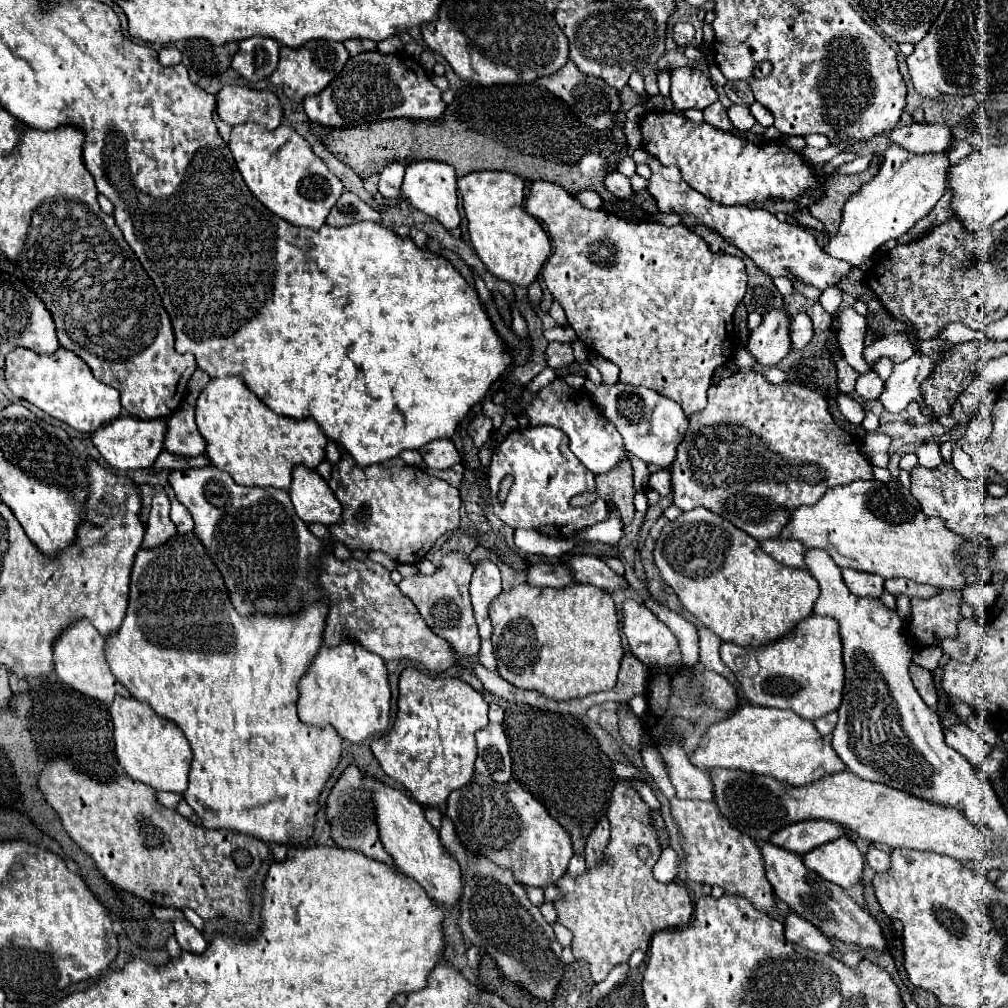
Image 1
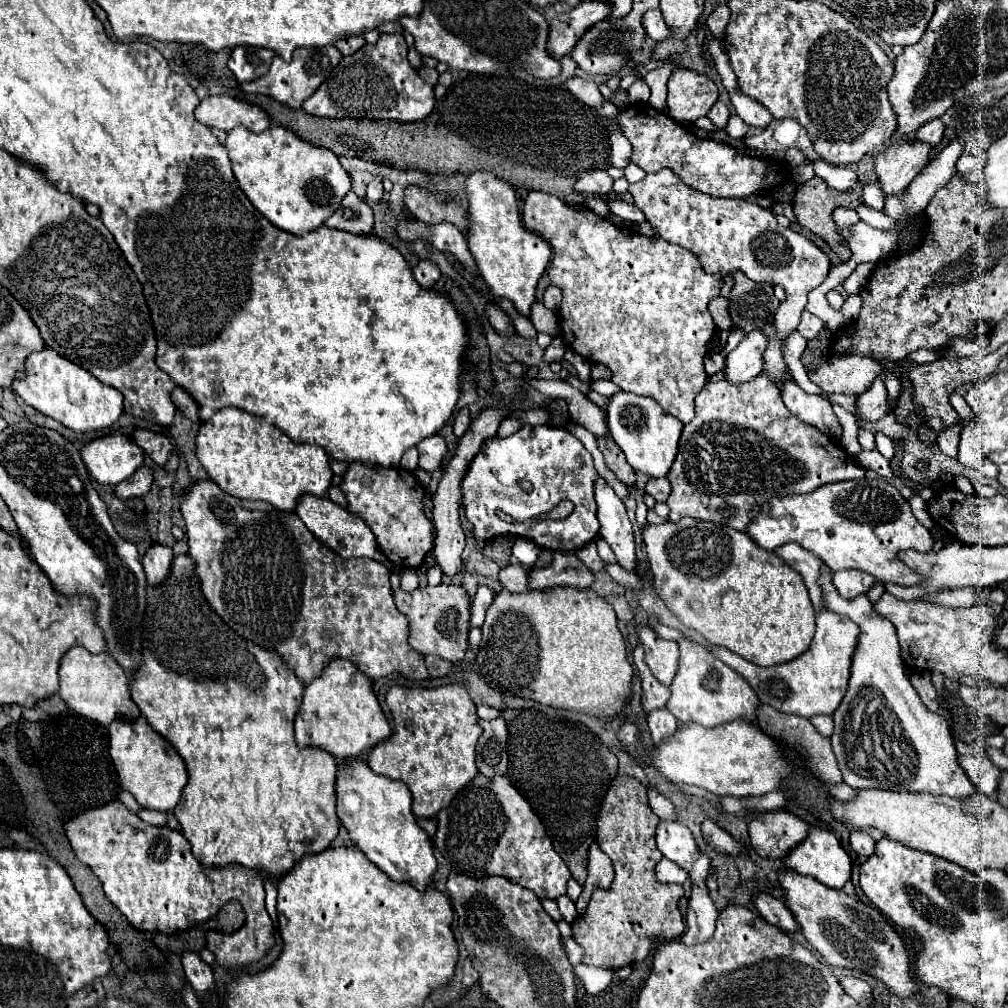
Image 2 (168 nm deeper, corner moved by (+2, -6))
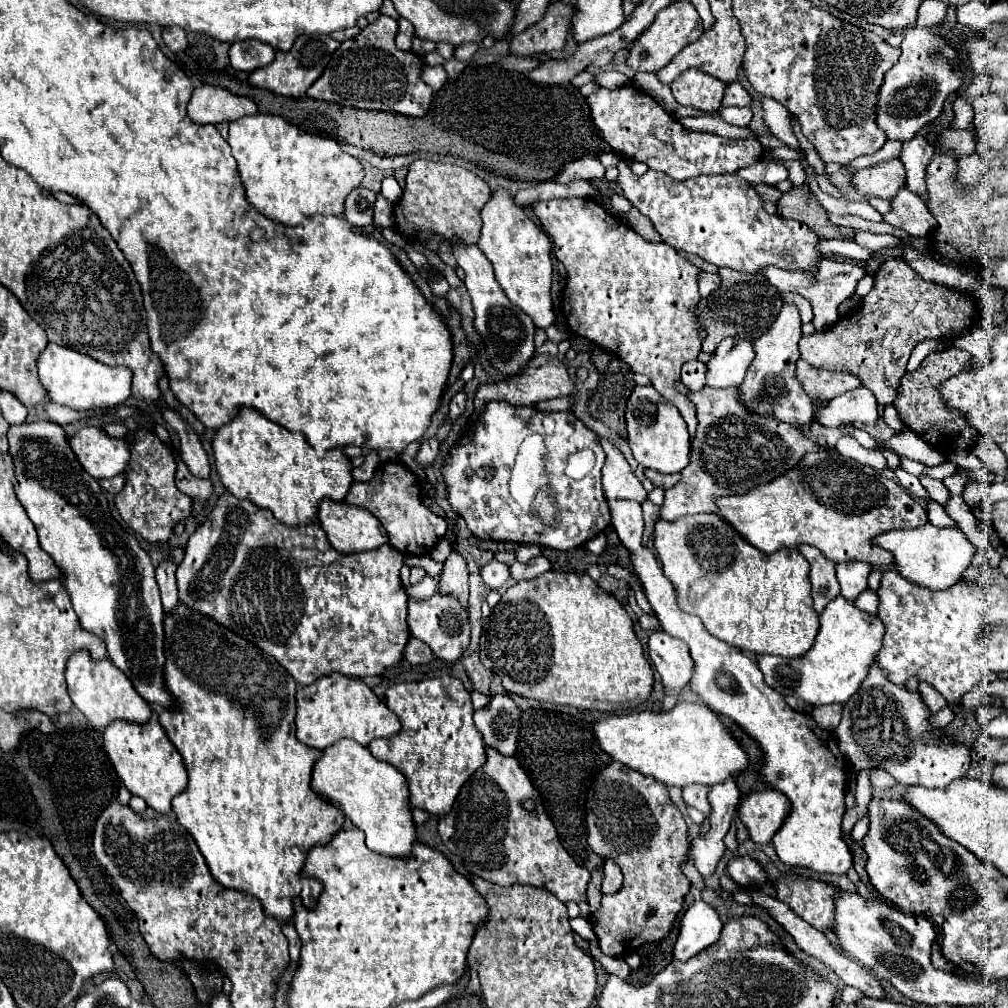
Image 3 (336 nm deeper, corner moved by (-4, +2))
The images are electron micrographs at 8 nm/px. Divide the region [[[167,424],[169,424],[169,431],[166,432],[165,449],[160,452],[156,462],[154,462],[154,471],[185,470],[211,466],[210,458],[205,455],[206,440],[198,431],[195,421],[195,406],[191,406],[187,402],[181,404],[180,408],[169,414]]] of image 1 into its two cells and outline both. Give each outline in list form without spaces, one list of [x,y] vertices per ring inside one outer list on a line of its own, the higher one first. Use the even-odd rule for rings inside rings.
[[[187,402],[181,404],[180,408],[177,408],[172,414],[169,414],[169,417],[167,417],[167,424],[169,424],[169,431],[166,432],[165,450],[188,457],[205,454],[206,440],[204,440],[197,428],[195,406],[191,406],[191,404]]]
[[[163,449],[153,464],[154,471],[161,470],[185,470],[194,468],[205,468],[211,466],[210,458],[205,454],[199,456],[180,455]]]

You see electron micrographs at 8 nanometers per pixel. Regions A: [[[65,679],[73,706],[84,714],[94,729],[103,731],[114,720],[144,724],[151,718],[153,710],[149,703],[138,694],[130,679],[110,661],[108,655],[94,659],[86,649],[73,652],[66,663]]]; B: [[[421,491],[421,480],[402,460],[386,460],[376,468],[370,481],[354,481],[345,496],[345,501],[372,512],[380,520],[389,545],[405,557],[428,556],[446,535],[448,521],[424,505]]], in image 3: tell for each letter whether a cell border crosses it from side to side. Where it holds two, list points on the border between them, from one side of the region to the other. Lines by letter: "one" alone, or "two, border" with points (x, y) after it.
A: one
B: one

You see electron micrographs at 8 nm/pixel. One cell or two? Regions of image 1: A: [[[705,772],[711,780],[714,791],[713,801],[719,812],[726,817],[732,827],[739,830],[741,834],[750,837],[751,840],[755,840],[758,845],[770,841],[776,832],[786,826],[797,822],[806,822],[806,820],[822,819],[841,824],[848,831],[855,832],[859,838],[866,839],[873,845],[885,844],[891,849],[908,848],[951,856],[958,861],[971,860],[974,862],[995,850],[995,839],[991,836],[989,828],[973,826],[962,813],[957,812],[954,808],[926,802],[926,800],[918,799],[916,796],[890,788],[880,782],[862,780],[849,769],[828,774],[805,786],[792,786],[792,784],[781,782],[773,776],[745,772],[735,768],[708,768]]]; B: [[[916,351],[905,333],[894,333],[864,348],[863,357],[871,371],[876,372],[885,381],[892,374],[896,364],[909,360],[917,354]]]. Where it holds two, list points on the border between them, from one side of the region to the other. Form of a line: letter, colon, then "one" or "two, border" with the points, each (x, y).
A: one
B: two, border (894, 365), (885, 355), (882, 355), (871, 367)

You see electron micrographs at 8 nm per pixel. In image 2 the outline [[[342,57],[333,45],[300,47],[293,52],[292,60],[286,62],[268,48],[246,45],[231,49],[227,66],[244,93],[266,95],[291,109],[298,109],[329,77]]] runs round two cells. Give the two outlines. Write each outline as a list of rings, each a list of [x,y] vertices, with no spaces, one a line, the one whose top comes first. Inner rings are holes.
[[[235,46],[231,49],[227,66],[241,85],[268,74],[275,52],[268,48],[254,46]]]
[[[333,45],[300,47],[293,52],[292,60],[289,62],[284,61],[280,56],[273,56],[268,74],[256,80],[243,82],[240,87],[244,93],[266,95],[291,109],[298,109],[302,107],[304,100],[329,77],[342,57],[343,55]]]

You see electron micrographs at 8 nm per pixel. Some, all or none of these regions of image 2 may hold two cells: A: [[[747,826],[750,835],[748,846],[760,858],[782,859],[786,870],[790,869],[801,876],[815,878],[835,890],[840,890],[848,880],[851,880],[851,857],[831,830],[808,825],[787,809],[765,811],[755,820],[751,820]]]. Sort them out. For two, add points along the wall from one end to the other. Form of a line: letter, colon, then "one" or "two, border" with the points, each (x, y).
A: two, border (809, 825), (803, 839), (783, 859)

